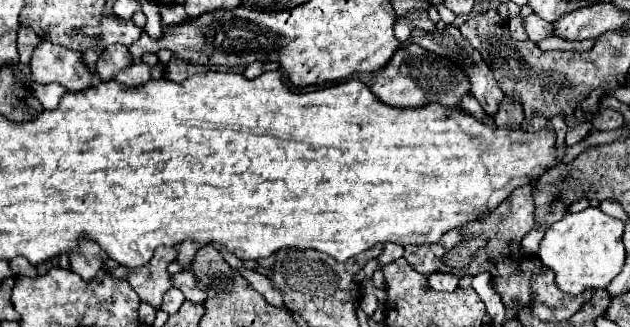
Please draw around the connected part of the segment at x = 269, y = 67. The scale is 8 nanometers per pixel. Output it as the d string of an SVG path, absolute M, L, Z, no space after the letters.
M251 63L251 65L247 65L247 69L245 69L245 77L247 79L255 79L255 77L259 77L261 73L267 73L267 71L277 71L279 69L279 65L277 63Z

